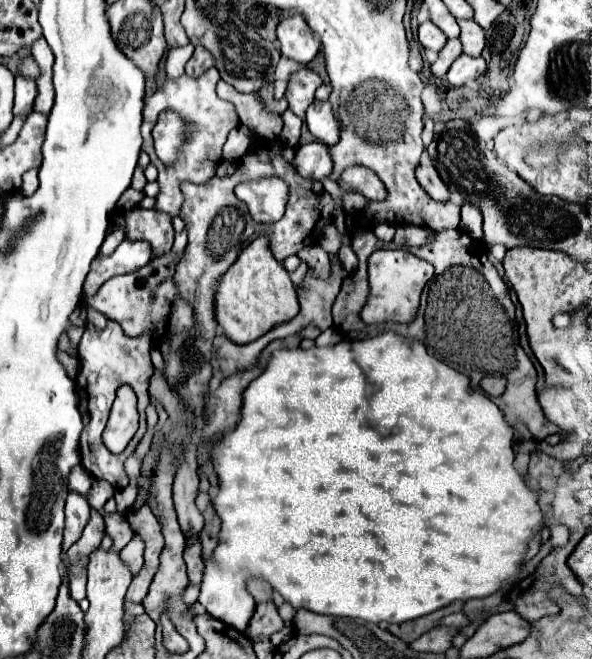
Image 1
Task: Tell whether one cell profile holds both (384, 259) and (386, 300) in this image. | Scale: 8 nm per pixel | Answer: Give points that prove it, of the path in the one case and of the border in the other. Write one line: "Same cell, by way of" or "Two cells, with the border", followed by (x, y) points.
Same cell, by way of (387, 300)

